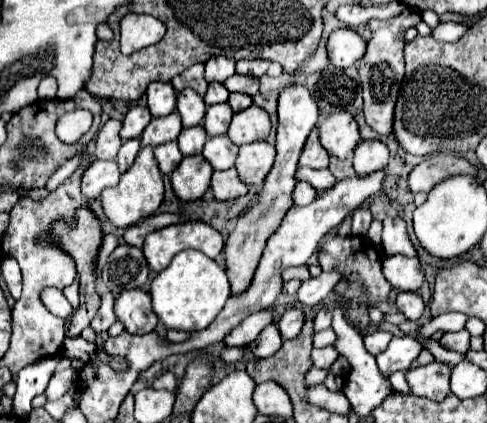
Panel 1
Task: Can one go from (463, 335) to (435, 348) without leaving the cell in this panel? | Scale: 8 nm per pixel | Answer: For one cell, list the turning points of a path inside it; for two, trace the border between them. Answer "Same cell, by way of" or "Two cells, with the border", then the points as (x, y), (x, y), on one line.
Two cells, with the border (438, 340), (441, 343), (441, 346), (443, 346), (443, 348), (449, 349), (451, 351), (457, 351), (461, 354), (465, 354)

